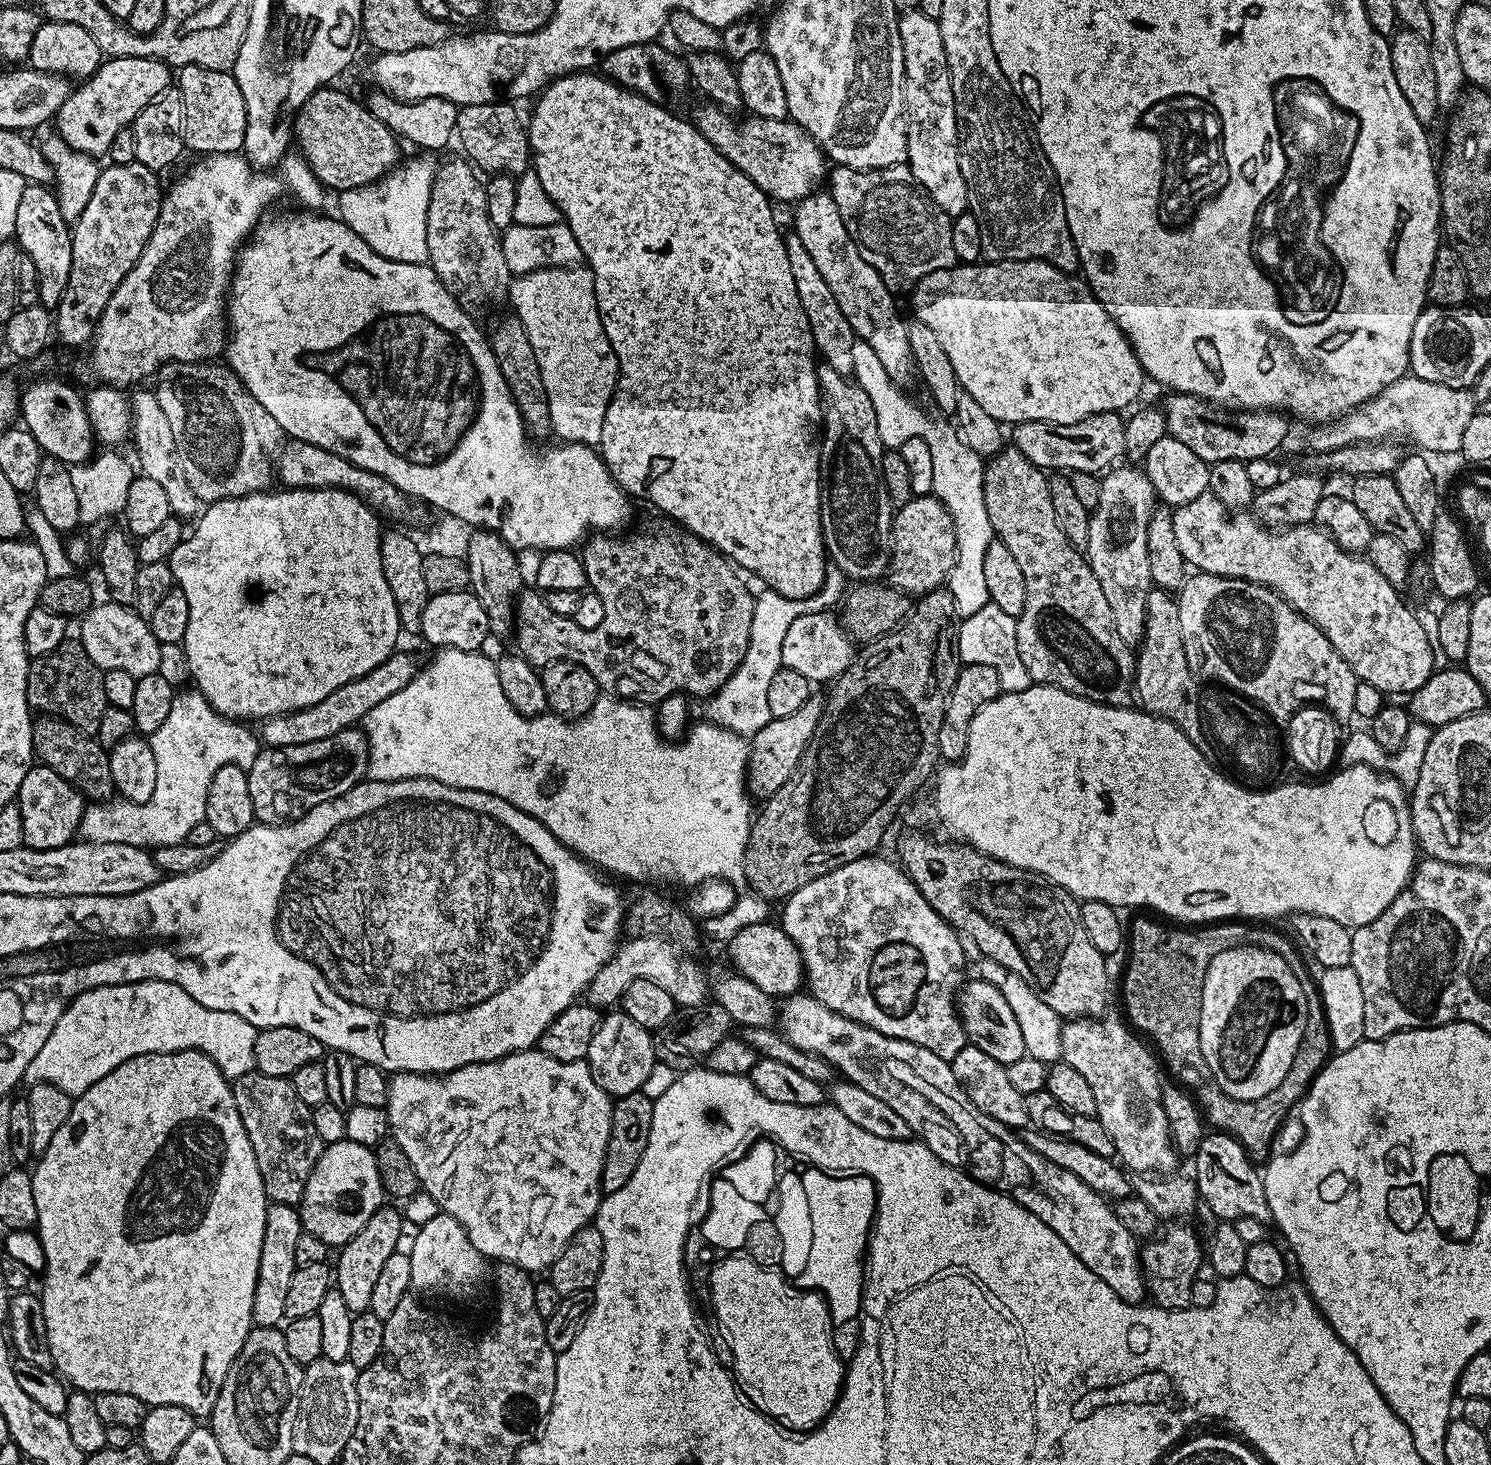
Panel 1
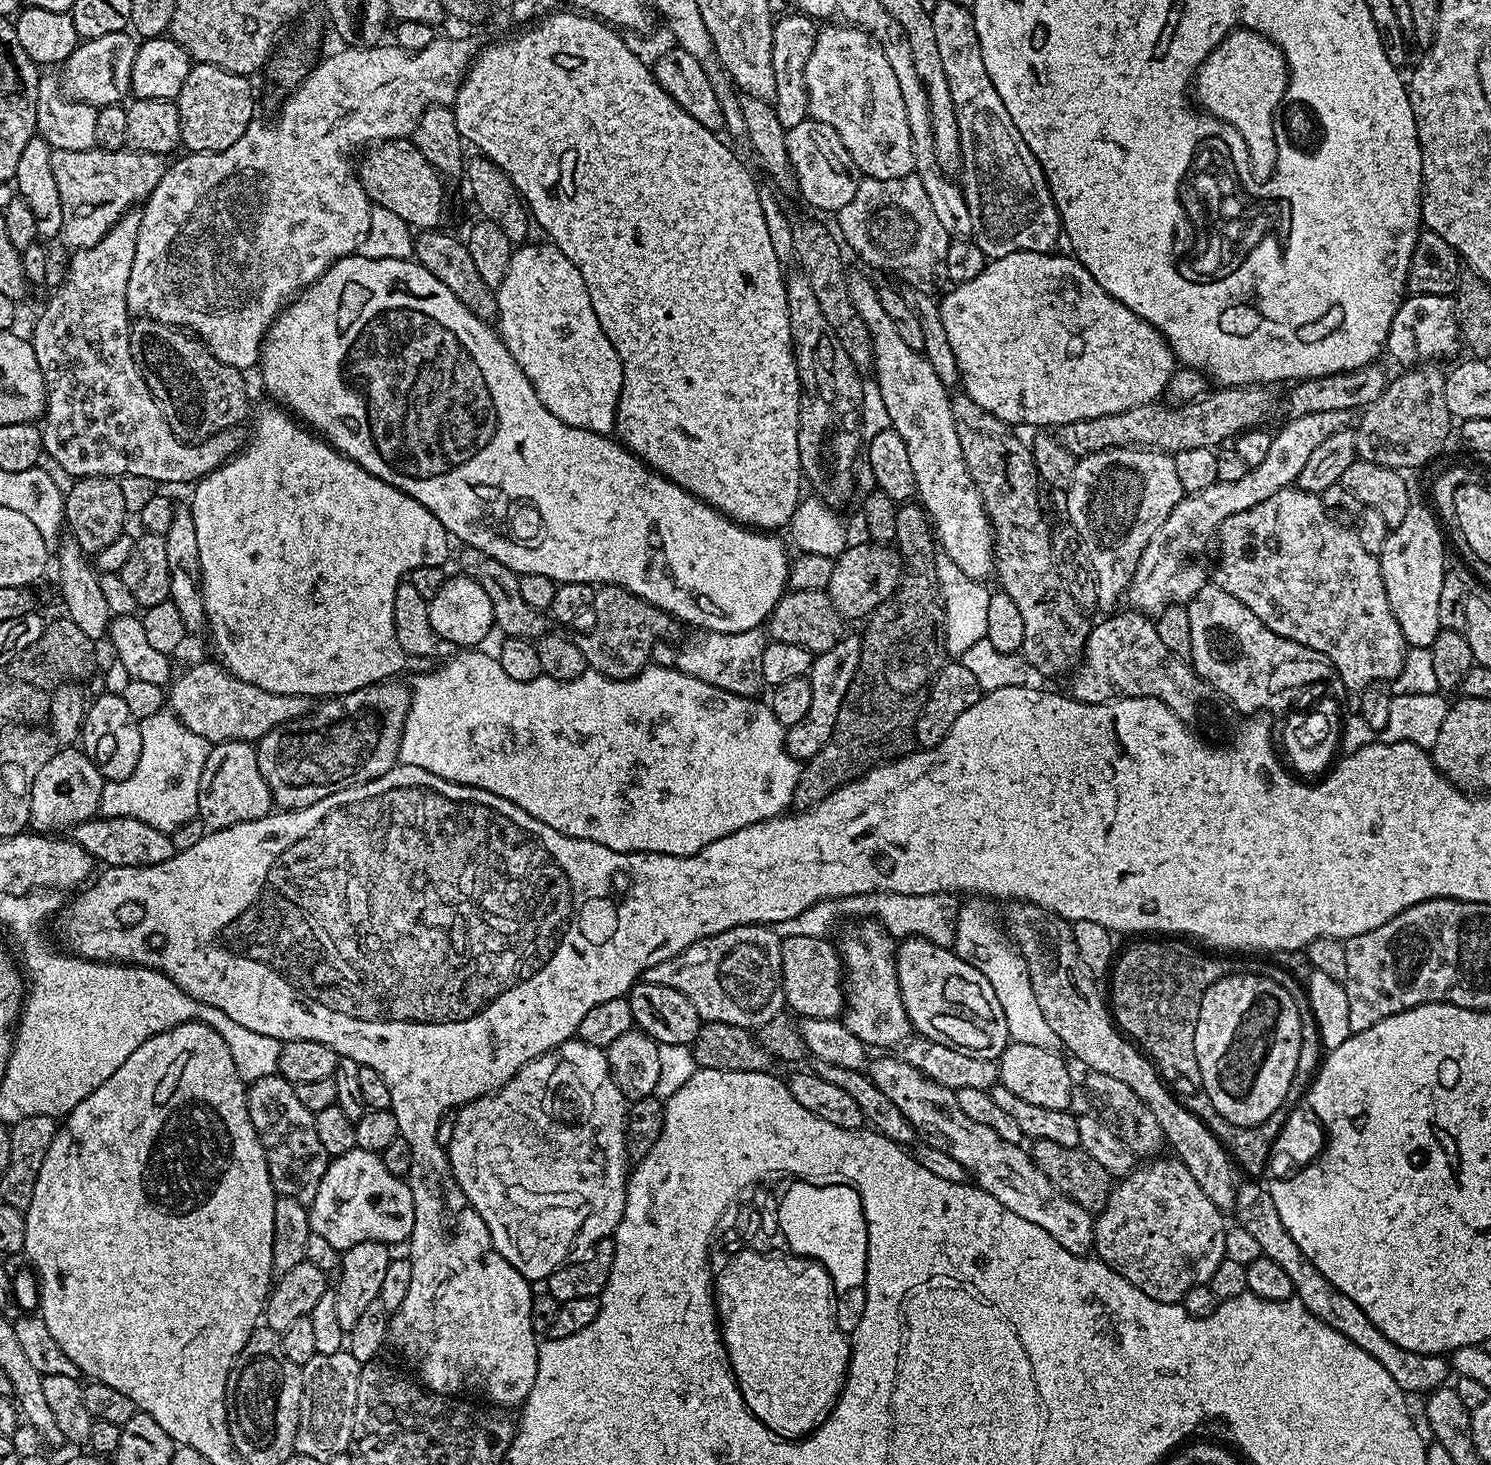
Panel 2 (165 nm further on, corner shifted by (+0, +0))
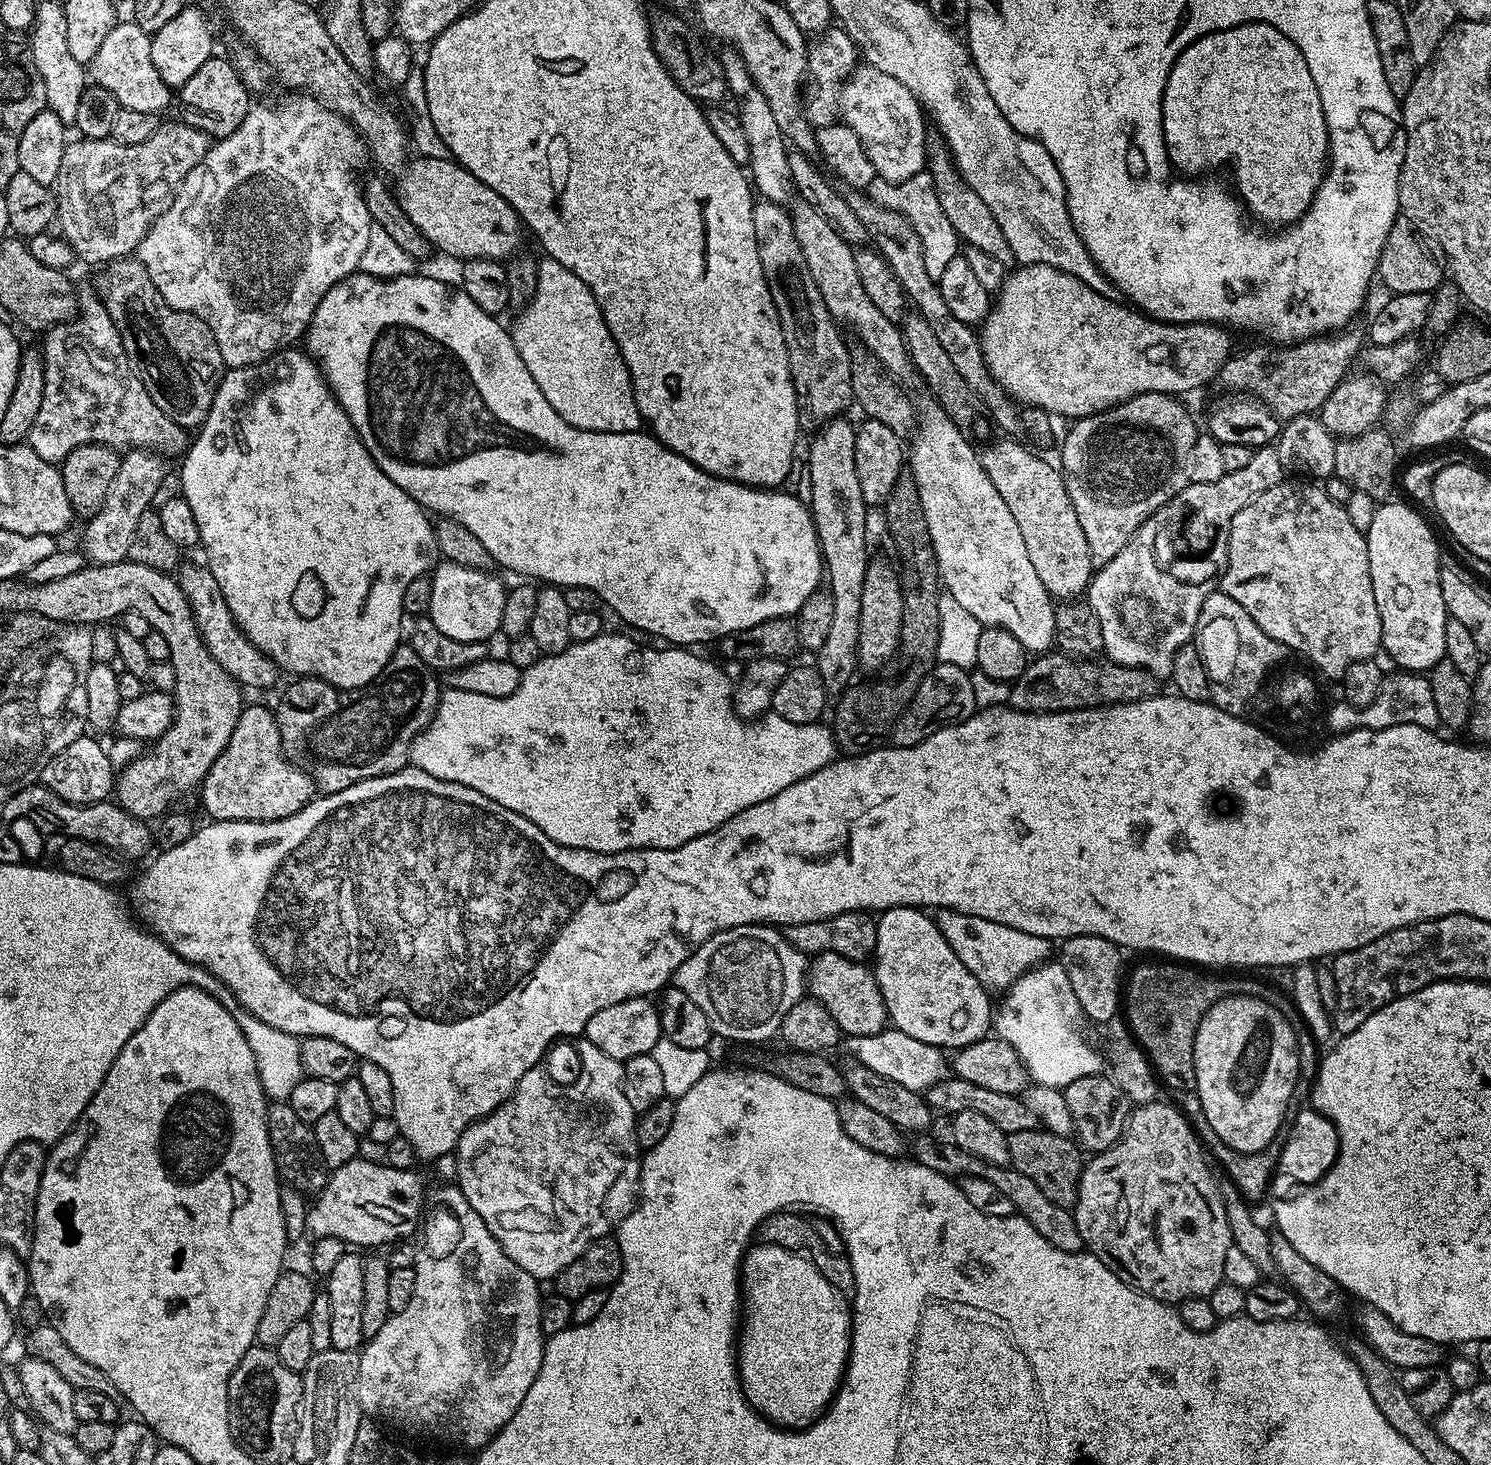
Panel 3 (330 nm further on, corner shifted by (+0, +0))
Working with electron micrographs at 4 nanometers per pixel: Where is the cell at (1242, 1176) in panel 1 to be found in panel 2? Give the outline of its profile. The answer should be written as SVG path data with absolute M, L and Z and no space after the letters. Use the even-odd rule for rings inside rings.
M1260 1182L1248 1183L1252 1184L1241 1183L1236 1189L1235 1223L1239 1227L1250 1230L1250 1234L1258 1242L1261 1253L1269 1256L1274 1262L1278 1262L1278 1266L1282 1266L1282 1271L1290 1278L1298 1303L1306 1306L1306 1310L1310 1310L1314 1318L1338 1330L1338 1334L1346 1334L1346 1338L1350 1338L1354 1346L1362 1346L1362 1350L1366 1350L1370 1358L1378 1358L1379 1364L1390 1373L1390 1378L1394 1378L1394 1382L1398 1382L1398 1386L1404 1393L1427 1394L1436 1391L1437 1388L1445 1387L1449 1383L1448 1376L1450 1377L1449 1361L1443 1355L1431 1356L1430 1354L1418 1354L1414 1350L1402 1350L1398 1342L1390 1342L1390 1338L1386 1338L1386 1334L1382 1334L1382 1330L1378 1330L1378 1326L1374 1326L1374 1322L1366 1318L1358 1302L1346 1298L1346 1294L1342 1294L1342 1290L1335 1288L1311 1264L1306 1254L1298 1250L1298 1242L1290 1238L1290 1230L1286 1230L1286 1226L1282 1226L1282 1218L1278 1218L1274 1198L1270 1198L1267 1187L1264 1184L1260 1185Z

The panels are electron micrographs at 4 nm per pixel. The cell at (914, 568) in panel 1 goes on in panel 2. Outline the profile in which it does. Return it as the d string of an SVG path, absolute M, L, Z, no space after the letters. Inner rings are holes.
M853 543L835 557L833 574L826 587L828 597L832 600L832 609L848 622L863 621L871 616L878 605L885 604L900 586L902 561L899 551L887 544L867 543Z

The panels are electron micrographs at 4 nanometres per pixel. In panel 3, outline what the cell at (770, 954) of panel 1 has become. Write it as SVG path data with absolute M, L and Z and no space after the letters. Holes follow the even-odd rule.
M833 952L815 953L808 965L806 992L811 999L822 1002L822 1006L830 1010L830 1015L834 1022L838 1022L845 1037L878 1034L885 1031L889 1023L886 1002L876 981L876 973L867 963L842 958L842 954Z

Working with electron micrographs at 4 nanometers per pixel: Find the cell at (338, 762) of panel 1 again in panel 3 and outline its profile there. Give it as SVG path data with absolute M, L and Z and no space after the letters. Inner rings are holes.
M401 643L394 650L390 662L366 685L365 688L336 688L316 676L293 679L292 685L280 696L280 705L275 705L276 721L284 754L289 760L299 762L310 773L317 789L327 794L346 790L346 786L369 780L375 776L394 774L409 767L412 743L418 734L427 728L436 707L440 705L442 691L437 673L414 654L411 643Z

